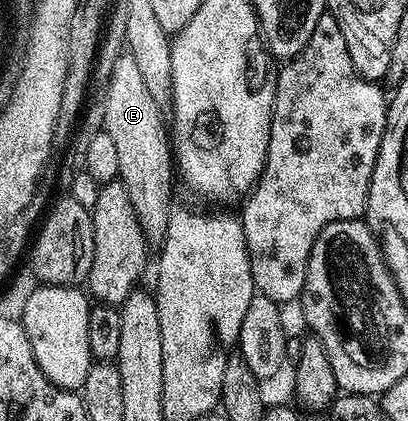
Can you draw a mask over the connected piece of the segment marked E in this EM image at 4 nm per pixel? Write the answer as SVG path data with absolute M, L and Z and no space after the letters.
M126 51L122 57L114 61L110 69L110 78L106 81L106 98L102 101L102 125L101 128L112 135L116 152L120 159L120 171L117 180L124 183L128 191L128 199L132 199L132 207L136 211L136 217L142 230L145 231L147 240L152 243L160 243L166 237L168 227L168 215L172 208L170 200L174 197L174 177L176 181L176 165L172 160L172 141L168 136L168 129L162 126L164 110L152 99L152 94L146 88L144 79L136 67L136 59Z

